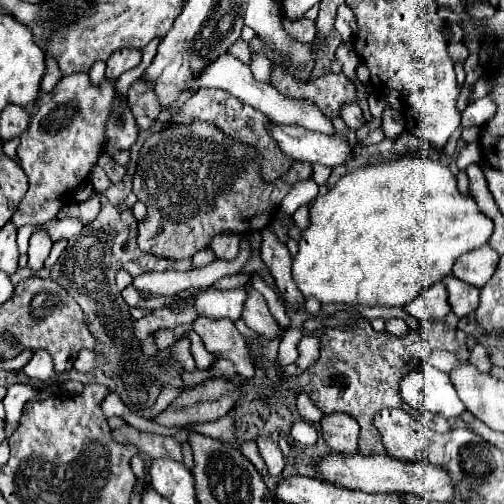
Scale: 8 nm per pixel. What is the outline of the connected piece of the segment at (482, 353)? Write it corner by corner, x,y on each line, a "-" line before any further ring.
473,346
469,352
469,362
475,364
477,368
481,368
483,372
487,372
491,368
491,362
487,358
487,350
483,346

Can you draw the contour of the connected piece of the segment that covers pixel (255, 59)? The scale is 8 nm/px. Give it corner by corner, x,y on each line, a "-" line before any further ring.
263,54
251,56
251,72
257,80
271,82
271,70
273,70
273,64

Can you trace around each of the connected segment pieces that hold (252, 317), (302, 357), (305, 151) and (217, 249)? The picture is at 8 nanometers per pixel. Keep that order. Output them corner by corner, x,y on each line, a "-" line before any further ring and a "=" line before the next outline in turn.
245,284
243,288
247,292
247,298
245,298
245,304
243,304
243,316
241,316
241,320
251,330
255,330
257,334
263,334
265,338
275,338
279,334
279,326
273,320
263,294
257,292
251,284
=
307,334
299,342
299,358
291,366
287,366
283,372
289,376
297,376
305,372
309,366
313,366
319,360
319,338
315,334
=
269,122
269,134
285,156
309,164
325,164
329,168
351,158
351,146
343,136
325,136
299,126
281,126
=
223,234
223,236
217,236
209,248
217,254
217,258
221,260
233,260
237,258
239,254
239,246
241,246
241,236
237,234

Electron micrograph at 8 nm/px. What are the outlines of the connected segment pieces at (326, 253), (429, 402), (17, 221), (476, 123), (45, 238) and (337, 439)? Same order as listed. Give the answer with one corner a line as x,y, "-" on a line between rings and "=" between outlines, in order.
401,158
401,160
391,160
391,162
383,162
377,166
365,166
359,168
347,176
343,176
325,196
317,196
311,210
309,210
309,226
301,232
301,240
299,240
299,252
293,258
293,280
297,282
301,294
305,298
313,296
317,298
321,304
361,304
361,306
403,306
409,304
419,292
423,292
427,286
439,282
443,276
447,276
451,272
453,262
469,252
475,250
479,246
483,246
489,236
493,232
493,222
491,218
487,218
483,212
479,212
477,204
473,198
463,196
457,190
457,180
455,176
449,172
447,166
441,166
439,162
427,160
427,158
=
419,364
399,384
401,398
413,410
441,414
445,418
459,416
465,404
459,400
449,374
433,368
431,364
=
71,74
63,76
49,94
39,94
37,102
29,106
29,128
19,136
21,144
17,148
19,164
29,176
29,190
11,218
17,228
53,220
61,206
71,200
79,184
89,178
91,168
97,166
103,154
105,128
117,98
115,94
113,80
103,80
95,86
89,74
=
485,98
475,100
461,114
461,128
463,130
467,130
467,128
479,128
481,124
485,124
485,120
489,120
489,116
493,116
493,102
485,100
=
39,228
33,232
31,240
29,240
29,268
31,270
41,270
49,252
51,252
51,246
53,246
53,240
51,236
47,234
47,230
=
327,414
321,420
321,430
327,446
333,452
353,454
359,450
359,424
349,414

